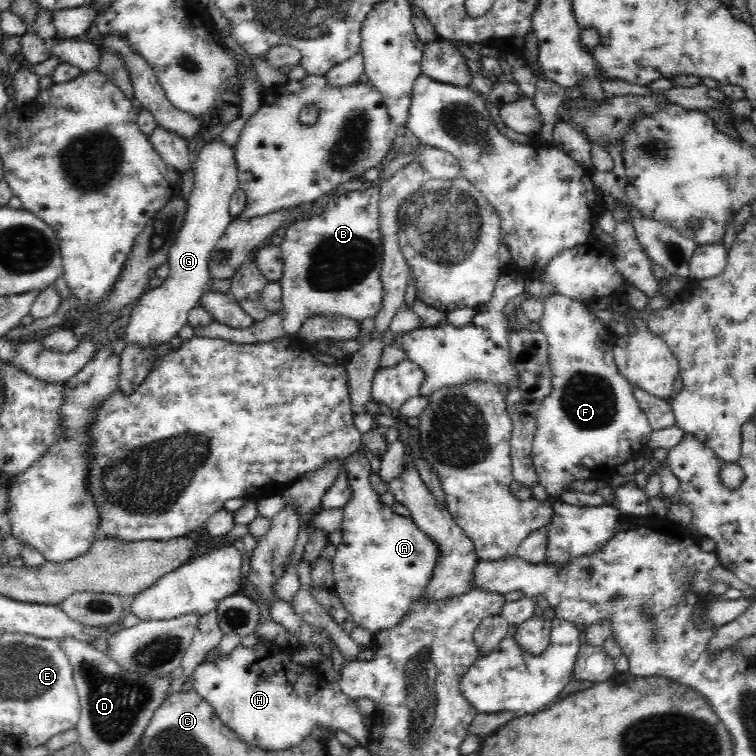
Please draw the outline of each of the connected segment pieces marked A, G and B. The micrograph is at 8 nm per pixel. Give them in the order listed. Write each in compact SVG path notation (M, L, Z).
M352 454L342 463L349 476L352 496L343 510L341 543L333 548L332 589L350 621L375 635L381 630L396 628L416 598L425 592L438 558L438 547L409 517L398 516L391 507L382 505L370 487L368 478L373 472L364 454Z
M208 136L206 144L193 162L192 169L194 188L187 200L184 222L166 254L168 276L160 286L150 289L134 302L125 329L129 344L154 348L160 342L169 342L187 323L190 309L198 306L212 281L209 271L210 253L233 220L228 208L231 198L239 189L239 170L234 147L221 138L213 139Z
M378 187L364 190L353 190L331 198L321 214L312 218L293 222L282 236L280 252L283 260L283 275L279 280L283 295L282 306L278 312L266 316L264 320L252 326L237 329L214 321L210 326L195 329L196 336L223 338L238 344L260 344L276 339L293 338L306 319L313 316L346 317L354 323L361 324L366 318L375 318L381 309L383 299L383 282L381 279L383 261L383 242L379 223L379 200L381 194Z

